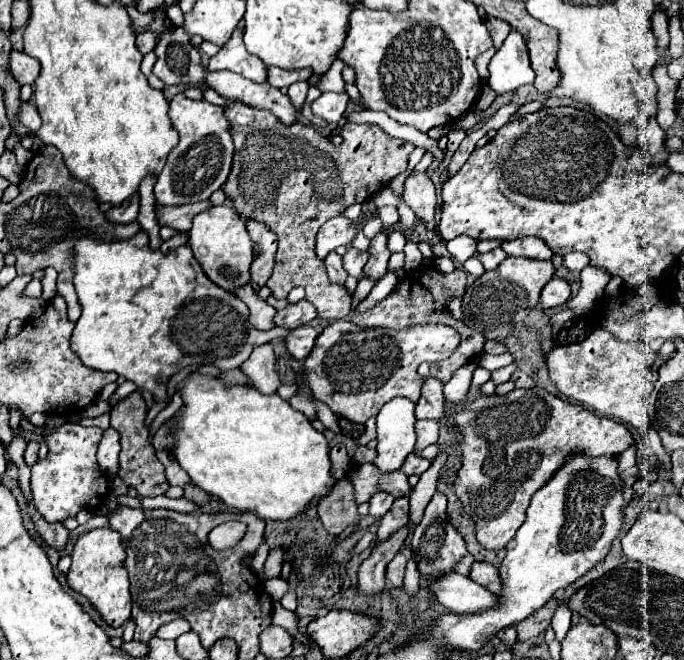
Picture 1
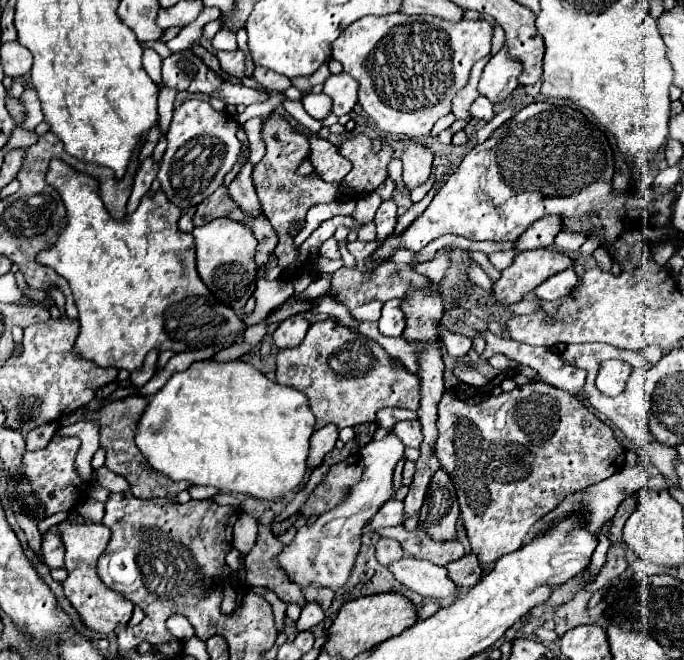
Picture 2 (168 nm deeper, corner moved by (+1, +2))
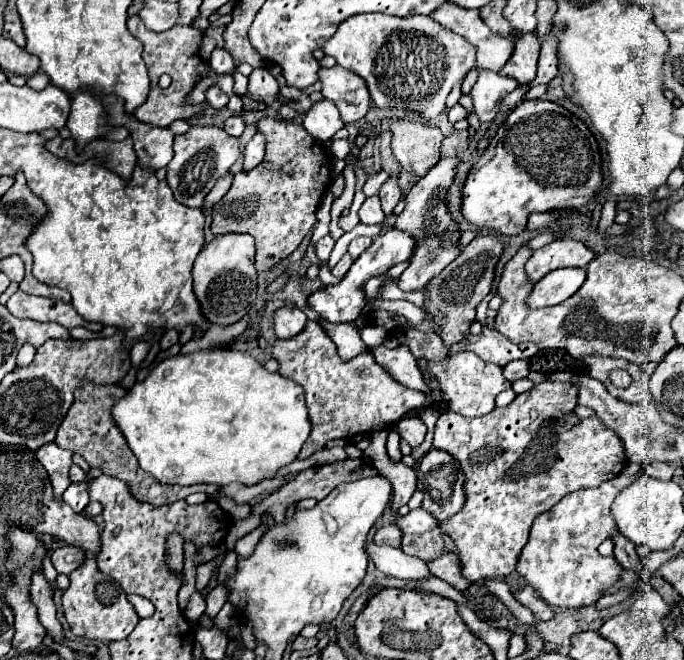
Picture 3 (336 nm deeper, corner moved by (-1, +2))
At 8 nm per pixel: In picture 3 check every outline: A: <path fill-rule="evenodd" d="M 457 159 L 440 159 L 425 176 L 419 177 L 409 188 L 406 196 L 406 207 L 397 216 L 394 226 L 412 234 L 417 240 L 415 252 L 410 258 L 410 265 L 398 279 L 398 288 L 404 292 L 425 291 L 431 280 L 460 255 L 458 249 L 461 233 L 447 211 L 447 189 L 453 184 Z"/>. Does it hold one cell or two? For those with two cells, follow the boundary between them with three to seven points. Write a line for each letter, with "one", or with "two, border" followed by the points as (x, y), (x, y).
A: one

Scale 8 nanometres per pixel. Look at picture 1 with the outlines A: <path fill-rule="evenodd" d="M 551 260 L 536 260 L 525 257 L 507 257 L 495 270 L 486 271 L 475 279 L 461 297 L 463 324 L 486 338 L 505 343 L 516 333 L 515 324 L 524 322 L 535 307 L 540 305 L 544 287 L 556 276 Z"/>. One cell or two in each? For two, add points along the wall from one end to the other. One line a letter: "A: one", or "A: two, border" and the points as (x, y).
A: one

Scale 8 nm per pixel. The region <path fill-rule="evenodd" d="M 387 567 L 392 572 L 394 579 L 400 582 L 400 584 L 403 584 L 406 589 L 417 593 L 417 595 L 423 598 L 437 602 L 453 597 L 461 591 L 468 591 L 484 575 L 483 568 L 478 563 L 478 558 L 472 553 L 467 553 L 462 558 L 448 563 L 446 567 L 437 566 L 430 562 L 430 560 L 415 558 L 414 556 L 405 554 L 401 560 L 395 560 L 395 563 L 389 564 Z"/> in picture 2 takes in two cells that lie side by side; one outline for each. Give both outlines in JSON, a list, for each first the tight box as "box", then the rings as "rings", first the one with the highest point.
[{"box":[446,553,483,592],"rings":[[[467,553],[446,566],[448,577],[462,592],[468,591],[483,578],[482,569],[480,563],[478,563],[478,558],[472,553]]]},{"box":[387,554,461,602],"rings":[[[405,554],[401,560],[395,560],[387,567],[395,580],[423,598],[438,602],[461,592],[448,577],[446,567],[437,566],[430,560]]]}]

